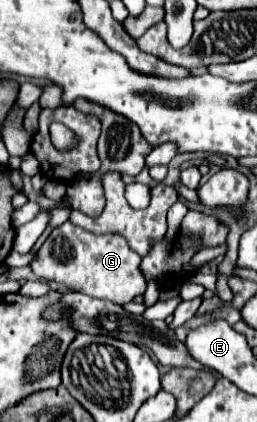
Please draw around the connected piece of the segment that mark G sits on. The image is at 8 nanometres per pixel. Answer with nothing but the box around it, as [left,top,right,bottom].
[31,221,145,305]

